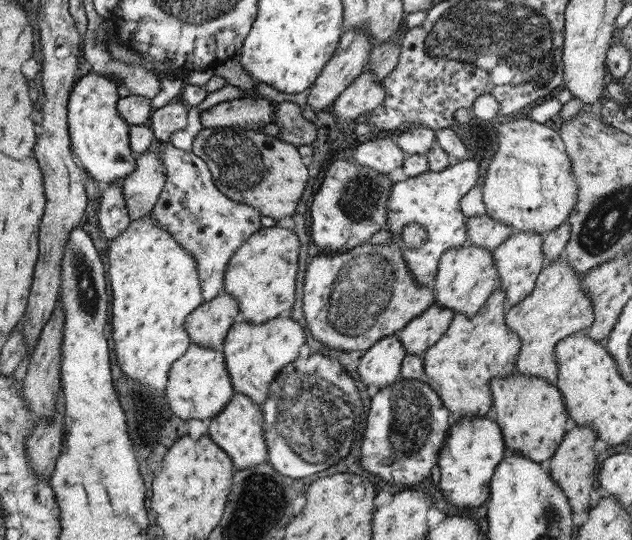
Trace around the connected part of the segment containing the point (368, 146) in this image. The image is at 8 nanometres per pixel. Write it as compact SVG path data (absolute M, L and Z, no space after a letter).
M380 134L359 143L354 149L353 159L356 165L372 168L386 176L392 169L402 166L406 155L396 142Z

